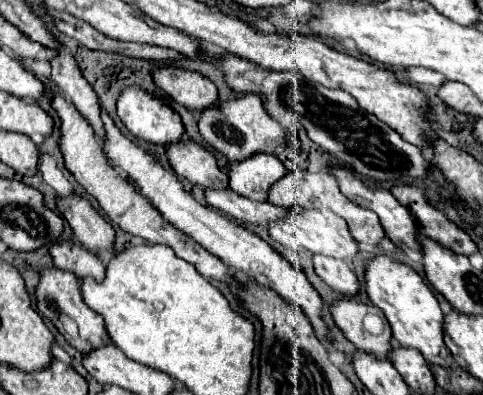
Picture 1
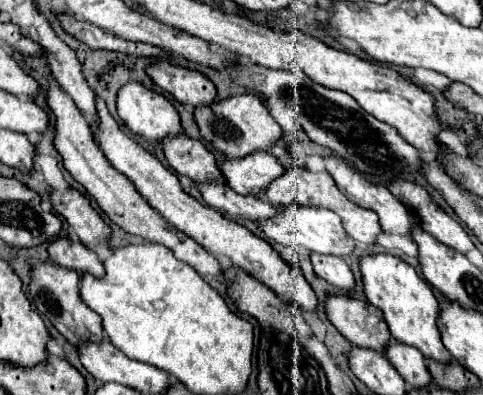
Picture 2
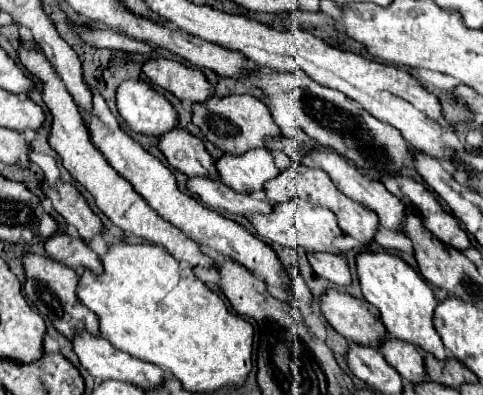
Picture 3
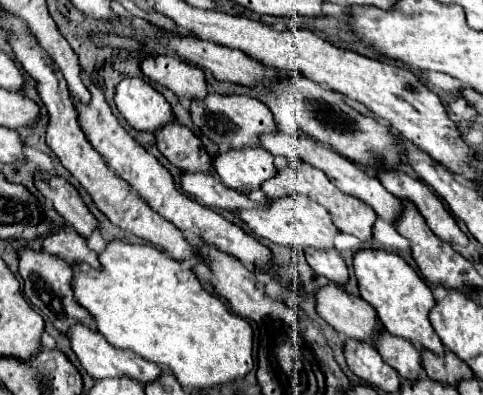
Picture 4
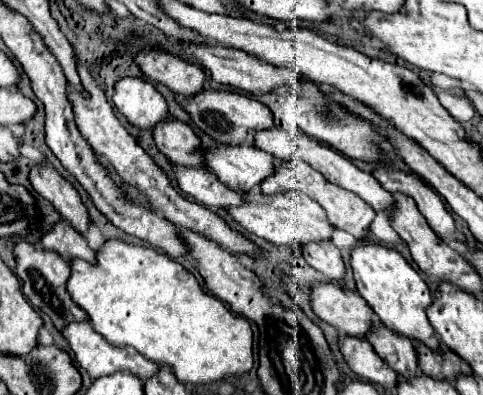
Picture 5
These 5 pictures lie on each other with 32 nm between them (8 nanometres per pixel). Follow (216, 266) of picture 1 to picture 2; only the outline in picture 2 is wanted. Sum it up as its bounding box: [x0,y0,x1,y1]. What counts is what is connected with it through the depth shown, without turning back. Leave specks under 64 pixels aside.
[42,70,222,274]

